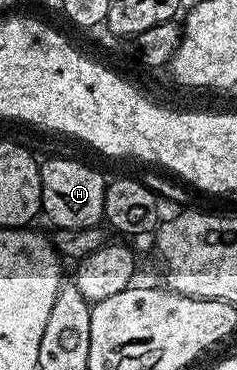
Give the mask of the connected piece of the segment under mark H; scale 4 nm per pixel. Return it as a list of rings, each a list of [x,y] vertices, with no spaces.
[[[54,156],[40,164],[42,187],[41,215],[51,220],[54,228],[97,228],[104,220],[104,194],[107,177],[102,177],[90,164],[82,160],[69,160],[66,156]]]

